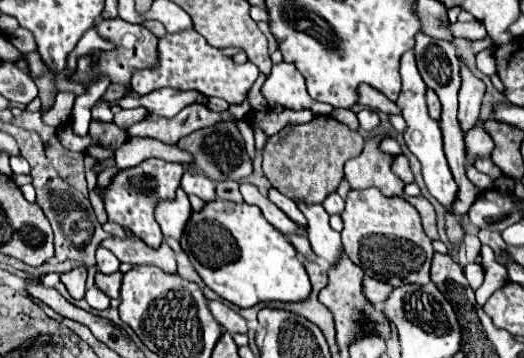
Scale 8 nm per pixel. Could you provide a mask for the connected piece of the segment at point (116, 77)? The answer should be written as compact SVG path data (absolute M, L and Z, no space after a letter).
M107 19L107 21L101 21L97 25L97 31L115 41L117 43L117 49L115 51L105 51L101 53L101 59L97 63L97 67L101 71L105 71L109 77L111 77L111 83L123 83L123 85L129 85L131 83L131 75L135 73L135 69L147 69L147 67L155 67L155 43L157 43L157 37L145 29L143 25L131 25L123 19Z

